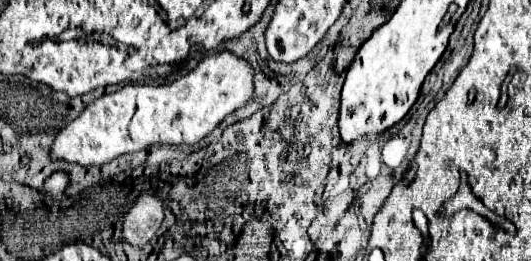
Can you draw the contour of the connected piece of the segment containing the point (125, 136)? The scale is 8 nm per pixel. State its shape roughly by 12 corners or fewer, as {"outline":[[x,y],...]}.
{"outline":[[223,51],[167,85],[125,85],[57,133],[51,157],[103,165],[197,145],[253,99]]}

